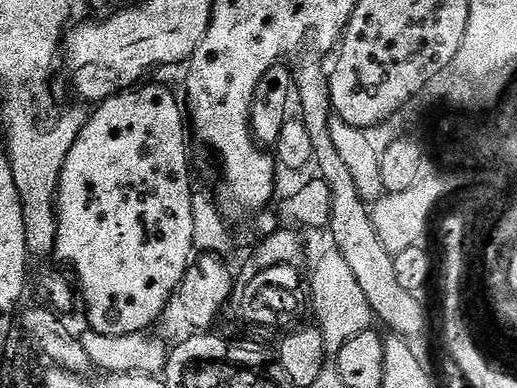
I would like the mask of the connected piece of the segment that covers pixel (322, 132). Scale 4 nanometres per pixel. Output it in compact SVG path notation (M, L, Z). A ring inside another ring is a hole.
M306 63L296 71L296 103L302 106L300 118L312 137L314 163L318 165L317 174L330 189L330 224L328 232L338 250L352 269L364 297L372 308L375 318L388 327L393 334L401 336L408 343L417 344L426 327L426 311L413 292L401 288L393 254L384 249L383 242L375 231L373 218L367 202L359 195L348 166L342 160L332 143L329 123L332 116L330 106L330 80L327 68L318 63Z

